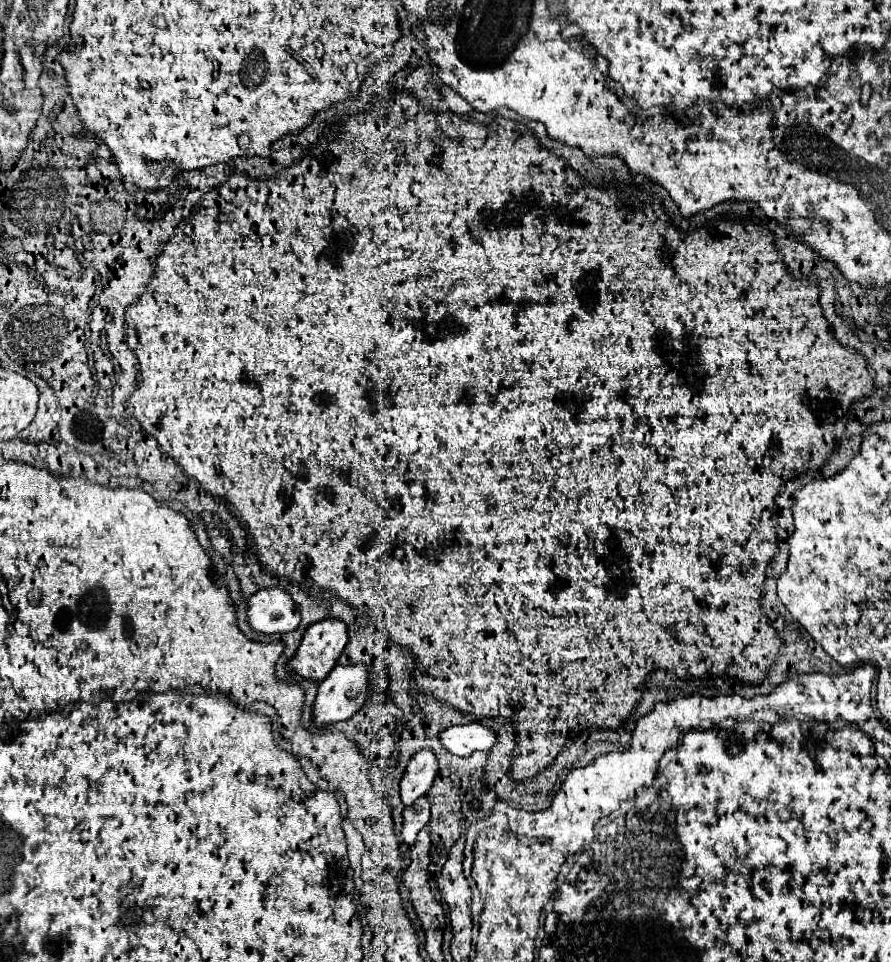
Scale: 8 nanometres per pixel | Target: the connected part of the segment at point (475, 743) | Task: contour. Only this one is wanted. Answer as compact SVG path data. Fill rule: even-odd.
M481 723L451 725L439 731L439 743L453 755L469 757L473 751L489 751L495 745L495 733Z

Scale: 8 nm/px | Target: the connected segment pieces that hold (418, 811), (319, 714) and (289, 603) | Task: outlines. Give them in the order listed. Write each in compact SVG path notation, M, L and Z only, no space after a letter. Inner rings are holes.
M421 797L411 807L405 807L405 811L403 811L403 831L401 831L403 841L407 845L413 845L417 833L427 825L427 821L429 821L429 801L427 801L427 797Z
M335 665L319 683L313 703L313 723L331 725L353 717L369 695L365 665Z
M261 589L247 599L247 623L257 633L273 635L293 631L301 621L301 615L287 591Z

